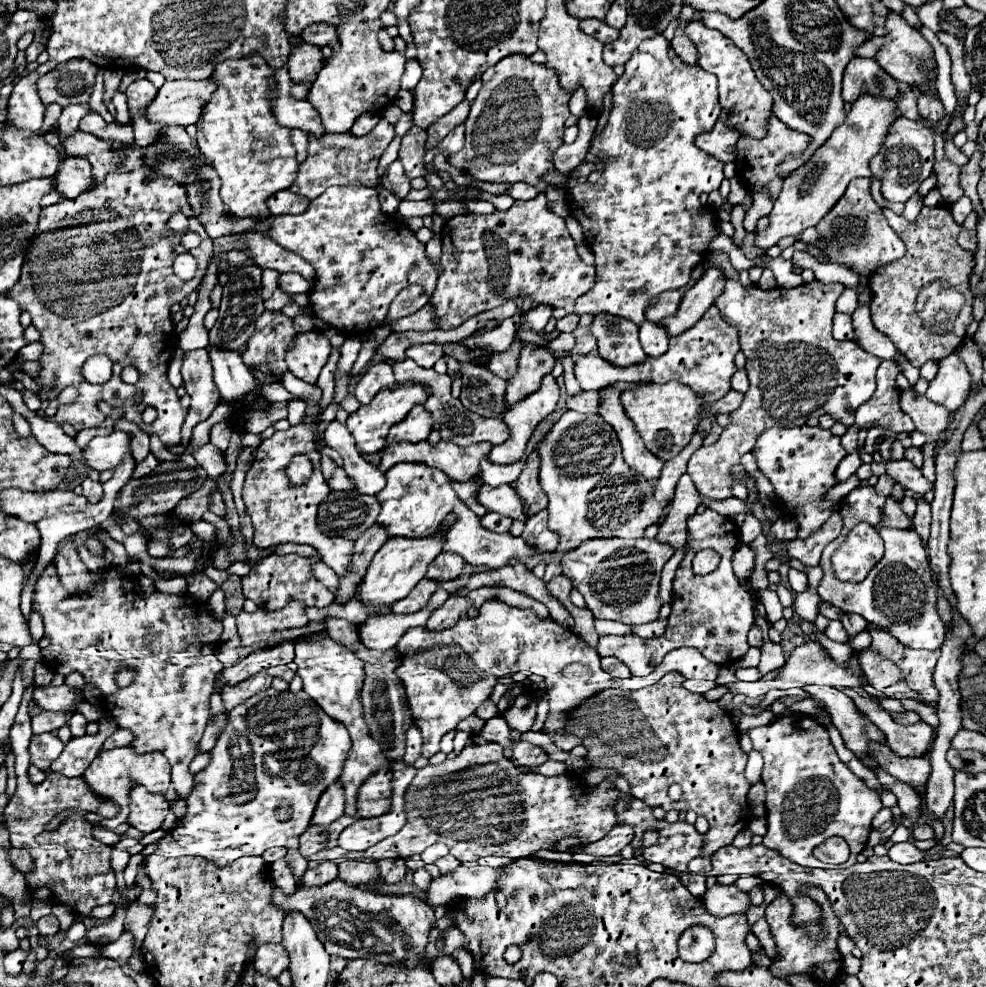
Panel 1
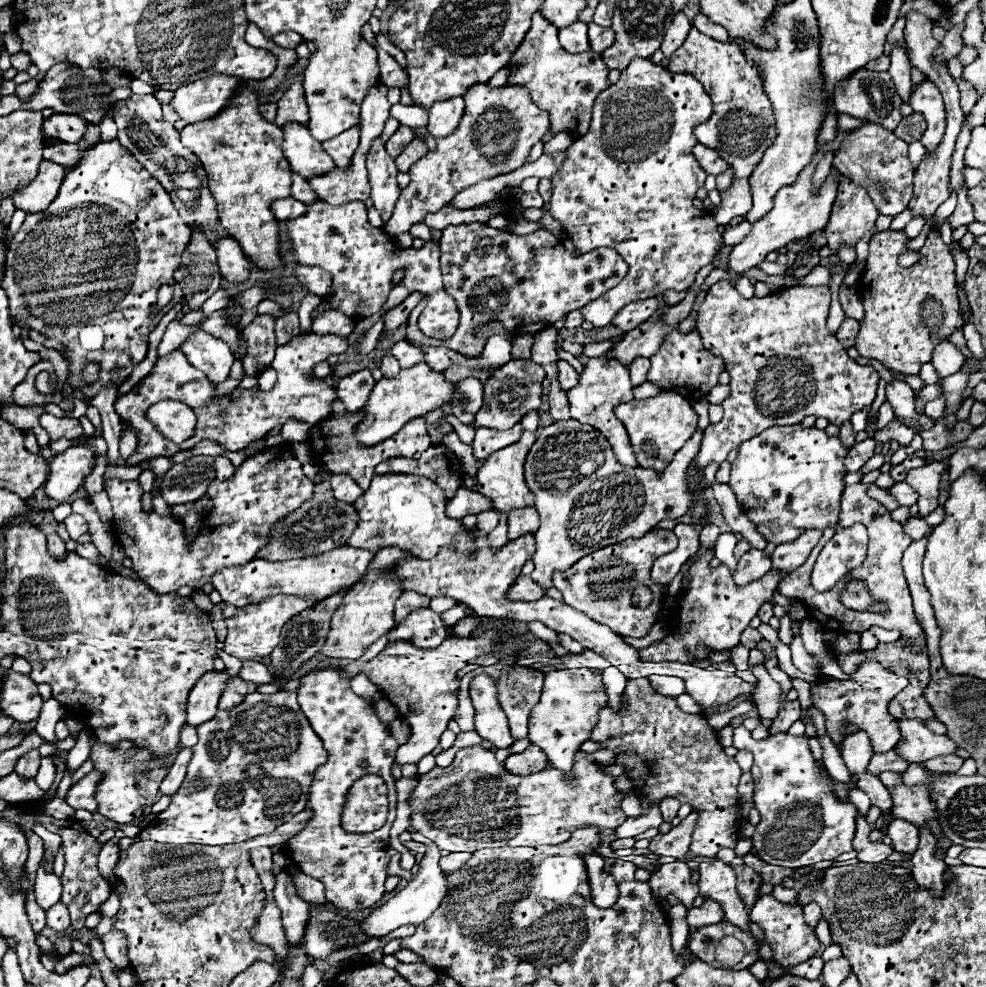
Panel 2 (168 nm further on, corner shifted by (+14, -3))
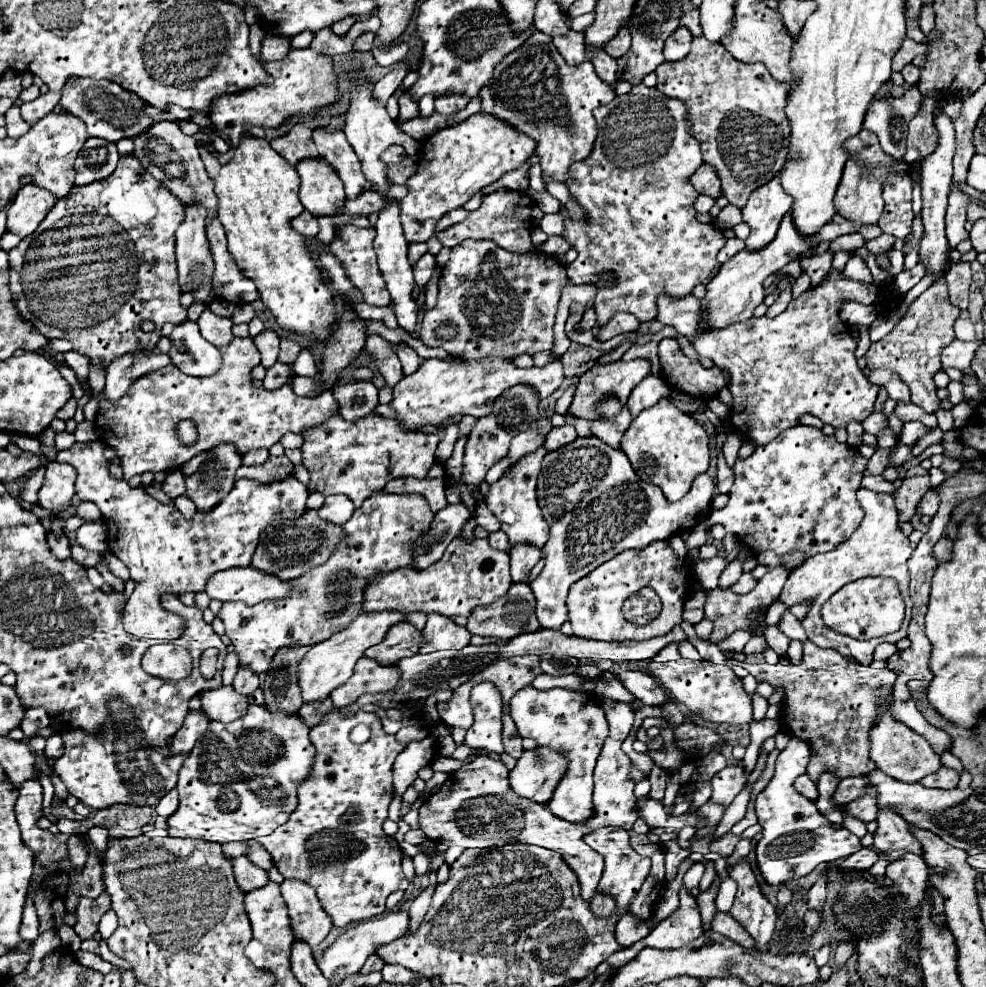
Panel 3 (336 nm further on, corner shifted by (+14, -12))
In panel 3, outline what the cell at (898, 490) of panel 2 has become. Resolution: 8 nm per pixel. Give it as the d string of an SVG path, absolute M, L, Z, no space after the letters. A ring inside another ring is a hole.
M928 489L928 491L922 495L920 503L918 503L918 511L920 511L922 515L930 515L930 517L932 517L932 515L938 511L938 493L932 491L932 489Z

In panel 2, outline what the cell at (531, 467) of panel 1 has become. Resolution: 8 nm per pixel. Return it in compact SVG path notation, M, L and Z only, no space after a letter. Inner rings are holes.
M536 508L514 510L508 514L508 540L516 540L526 534L536 534L538 526L540 518L536 514Z

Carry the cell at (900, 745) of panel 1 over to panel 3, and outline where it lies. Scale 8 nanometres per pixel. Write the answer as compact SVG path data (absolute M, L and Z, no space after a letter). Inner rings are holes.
M864 789L864 795L858 797L858 801L850 801L848 805L848 811L850 815L858 817L860 821L868 823L868 821L874 821L876 819L876 797L874 797L874 789Z

